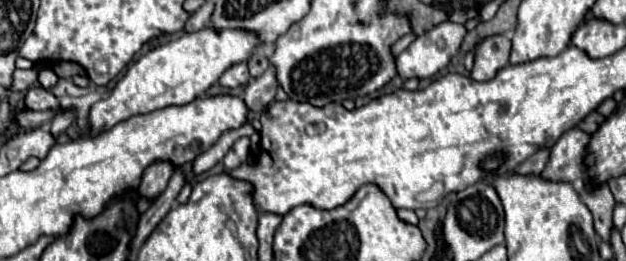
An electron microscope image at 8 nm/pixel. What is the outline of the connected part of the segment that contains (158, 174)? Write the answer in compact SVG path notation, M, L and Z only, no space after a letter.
M153 162L151 166L147 166L147 170L141 176L139 196L157 198L167 188L167 182L169 182L171 174L173 174L173 164L171 162Z

